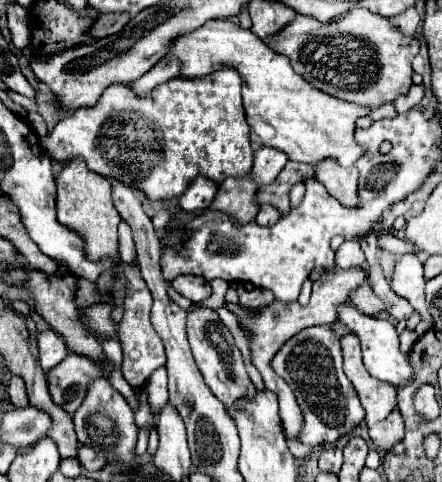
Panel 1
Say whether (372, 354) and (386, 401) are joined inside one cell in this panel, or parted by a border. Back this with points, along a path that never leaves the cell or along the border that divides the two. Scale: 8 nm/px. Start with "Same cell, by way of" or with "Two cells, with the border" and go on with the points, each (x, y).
Two cells, with the border (352, 334), (359, 338), (363, 361), (367, 371), (375, 379), (389, 383), (392, 388), (398, 390)

